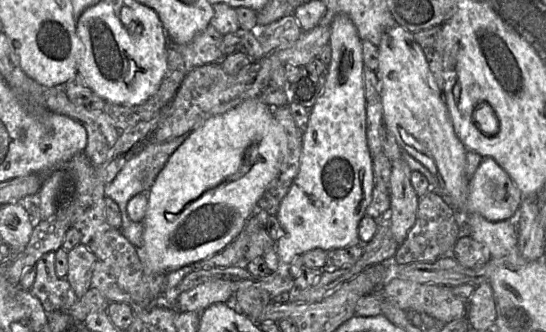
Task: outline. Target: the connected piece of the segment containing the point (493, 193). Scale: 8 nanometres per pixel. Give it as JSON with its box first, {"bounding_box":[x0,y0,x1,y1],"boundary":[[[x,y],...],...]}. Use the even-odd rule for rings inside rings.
{"bounding_box":[465,157,523,221],"boundary":[[[485,157],[470,178],[465,209],[489,221],[509,220],[523,198],[509,174],[493,158]]]}

